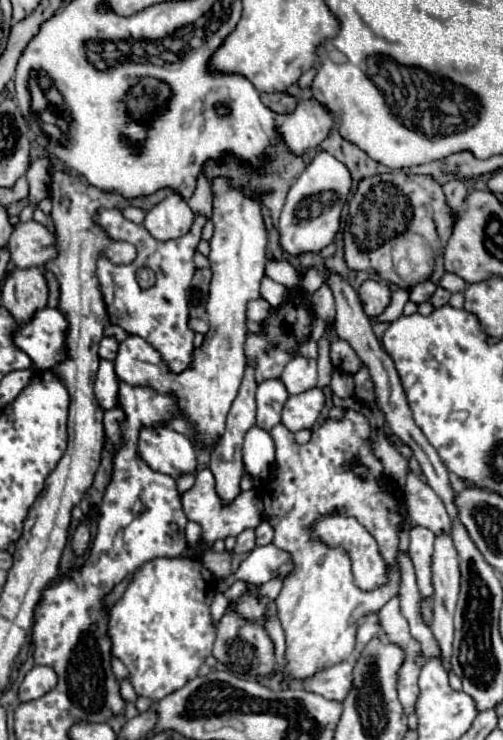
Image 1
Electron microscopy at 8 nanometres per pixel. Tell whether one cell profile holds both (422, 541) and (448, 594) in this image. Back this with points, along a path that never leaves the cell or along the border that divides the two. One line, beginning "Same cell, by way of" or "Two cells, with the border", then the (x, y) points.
Two cells, with the border (433, 599), (434, 585), (432, 582), (431, 559), (434, 553), (434, 544), (437, 535)

